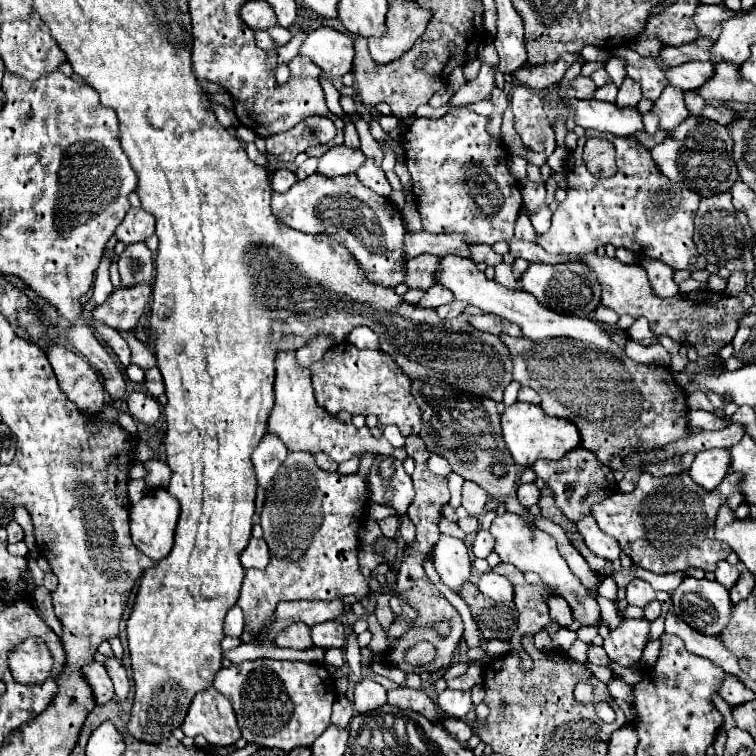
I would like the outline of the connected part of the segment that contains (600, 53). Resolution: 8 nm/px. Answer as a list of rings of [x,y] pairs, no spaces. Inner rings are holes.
[[[593,45],[584,47],[581,55],[586,62],[600,61],[605,63],[609,59],[606,50],[600,49],[600,47],[594,47]]]

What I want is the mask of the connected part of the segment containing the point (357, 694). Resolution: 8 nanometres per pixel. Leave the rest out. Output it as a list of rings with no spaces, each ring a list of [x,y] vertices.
[[[362,679],[354,689],[354,709],[358,713],[366,713],[372,709],[378,709],[386,703],[386,689],[370,679]]]

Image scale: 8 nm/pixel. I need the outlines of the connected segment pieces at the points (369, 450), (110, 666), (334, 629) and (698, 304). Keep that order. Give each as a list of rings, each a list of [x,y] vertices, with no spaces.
[[[278,353],[276,355],[276,383],[274,383],[274,397],[276,397],[276,403],[274,403],[274,409],[270,413],[270,419],[268,419],[268,431],[270,433],[276,433],[276,437],[280,437],[280,441],[284,441],[284,445],[288,447],[288,451],[304,451],[304,453],[310,453],[312,457],[316,457],[318,453],[324,453],[328,455],[332,461],[348,461],[352,457],[358,457],[362,459],[364,455],[380,455],[385,453],[386,455],[392,455],[397,459],[403,461],[407,457],[407,453],[404,447],[394,449],[384,437],[382,439],[374,439],[370,429],[368,427],[362,427],[362,429],[356,429],[352,423],[342,423],[336,419],[336,415],[330,415],[326,409],[320,409],[320,405],[316,403],[314,399],[314,389],[312,389],[312,383],[310,383],[310,369],[304,369],[296,363],[294,359],[294,353]]]
[[[108,657],[106,663],[104,663],[104,667],[106,667],[106,671],[108,671],[108,675],[110,675],[112,683],[114,683],[116,697],[118,697],[118,699],[124,699],[124,697],[128,695],[128,689],[130,689],[126,669],[122,667],[122,663],[120,663],[116,657]]]
[[[338,619],[314,625],[310,631],[312,631],[310,633],[312,643],[316,647],[326,647],[328,649],[328,647],[342,647],[344,645],[344,627]]]
[[[588,253],[578,257],[592,273],[596,273],[596,281],[602,287],[602,305],[614,309],[618,315],[644,315],[650,321],[650,329],[660,335],[670,335],[672,339],[680,341],[682,345],[694,345],[700,357],[716,355],[726,343],[732,341],[738,321],[744,317],[744,311],[752,307],[754,299],[748,293],[740,293],[738,297],[726,297],[712,291],[698,291],[698,293],[680,293],[674,299],[660,299],[652,293],[646,271],[640,265],[624,265],[612,257],[600,257],[596,253]]]

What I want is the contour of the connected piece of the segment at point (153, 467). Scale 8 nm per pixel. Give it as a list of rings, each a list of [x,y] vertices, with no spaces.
[[[152,459],[152,461],[146,461],[146,463],[144,463],[144,469],[146,469],[144,481],[146,481],[148,487],[152,487],[152,489],[154,489],[154,487],[162,487],[162,489],[168,487],[170,467],[168,467],[166,463]]]

